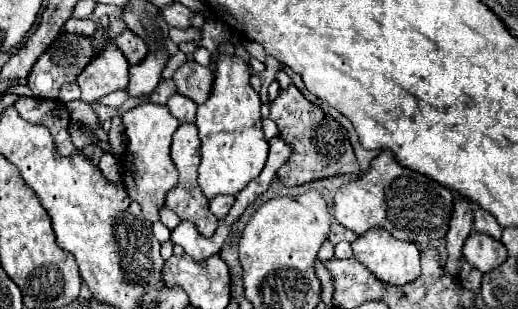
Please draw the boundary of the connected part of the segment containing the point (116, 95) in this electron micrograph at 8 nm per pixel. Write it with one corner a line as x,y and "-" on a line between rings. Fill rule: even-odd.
117,90
117,92
113,92
113,94
109,94
107,98
101,98
101,100
97,100
97,102
103,104
103,106
117,108
117,106
121,106
125,100
127,100
127,92
125,92
125,90

